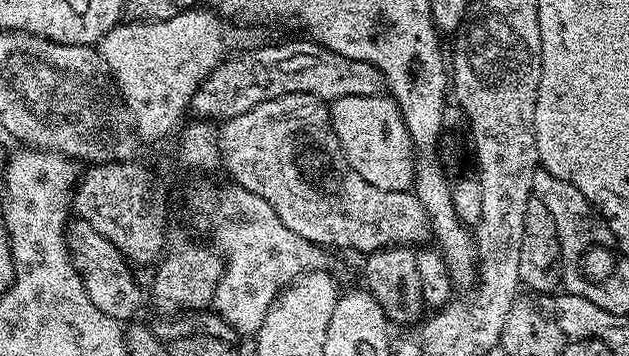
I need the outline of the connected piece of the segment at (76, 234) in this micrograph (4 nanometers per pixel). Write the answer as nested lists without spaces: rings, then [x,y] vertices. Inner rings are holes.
[[[75,218],[69,224],[66,233],[66,247],[70,250],[70,259],[74,262],[74,267],[82,274],[82,280],[86,286],[88,297],[100,313],[119,321],[130,321],[144,303],[144,291],[138,288],[138,283],[134,280],[135,268],[131,266],[125,255],[108,237],[96,233],[92,225],[88,225],[82,219]]]

